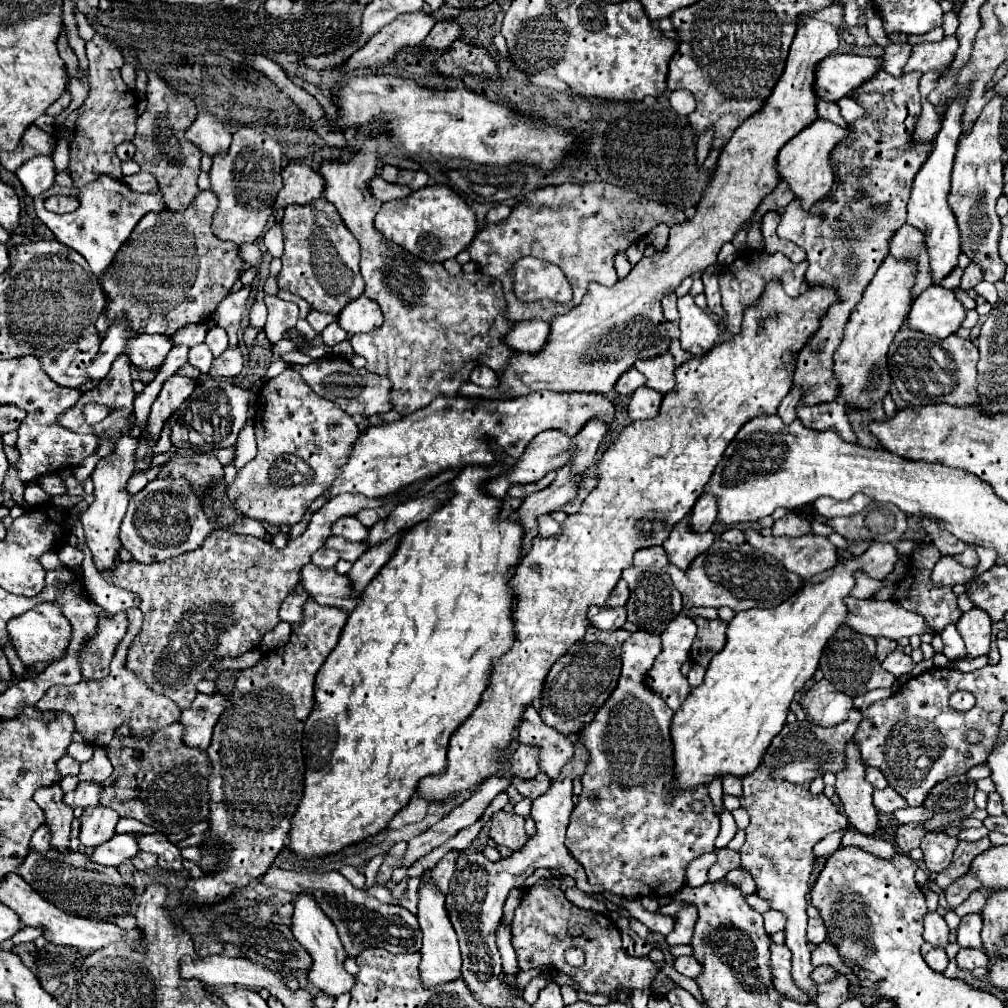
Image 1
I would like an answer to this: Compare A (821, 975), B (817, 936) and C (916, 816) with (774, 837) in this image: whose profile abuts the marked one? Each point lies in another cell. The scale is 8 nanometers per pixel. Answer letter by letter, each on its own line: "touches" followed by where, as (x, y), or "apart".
A: touches (810, 977)
B: touches (806, 931)
C: apart

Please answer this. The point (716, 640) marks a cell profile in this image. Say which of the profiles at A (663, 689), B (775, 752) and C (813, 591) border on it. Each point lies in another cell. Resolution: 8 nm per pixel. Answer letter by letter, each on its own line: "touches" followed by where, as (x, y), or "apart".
A: touches (694, 637)
B: apart
C: touches (722, 647)

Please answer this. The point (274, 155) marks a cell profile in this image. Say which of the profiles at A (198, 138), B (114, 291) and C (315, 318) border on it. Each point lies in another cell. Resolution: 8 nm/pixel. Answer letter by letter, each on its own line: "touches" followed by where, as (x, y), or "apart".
A: touches (229, 146)
B: touches (212, 219)
C: apart

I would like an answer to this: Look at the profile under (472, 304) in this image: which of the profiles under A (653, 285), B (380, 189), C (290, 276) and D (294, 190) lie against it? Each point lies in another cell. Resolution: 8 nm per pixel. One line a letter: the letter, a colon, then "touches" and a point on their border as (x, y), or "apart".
A: touches (506, 363)
B: touches (370, 191)
C: touches (353, 237)
D: touches (324, 182)

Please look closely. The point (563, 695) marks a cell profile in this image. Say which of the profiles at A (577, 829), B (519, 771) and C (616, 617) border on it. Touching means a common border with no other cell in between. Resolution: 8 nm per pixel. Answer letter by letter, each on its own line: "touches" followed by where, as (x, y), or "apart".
A: touches (609, 694)
B: apart
C: touches (603, 629)

